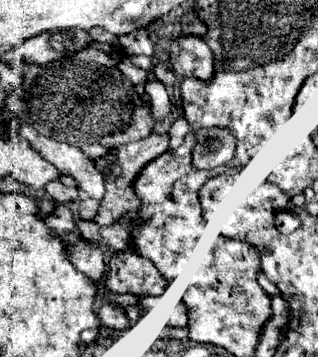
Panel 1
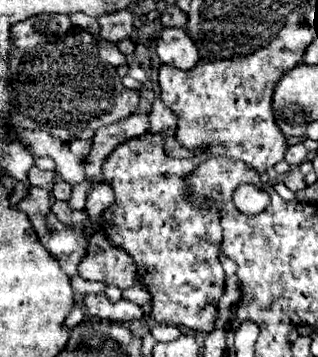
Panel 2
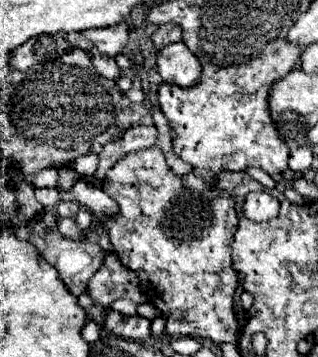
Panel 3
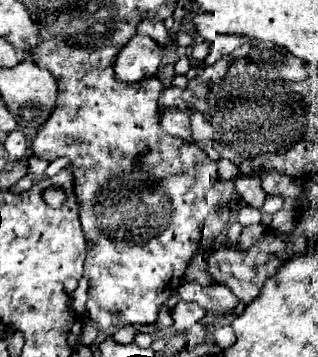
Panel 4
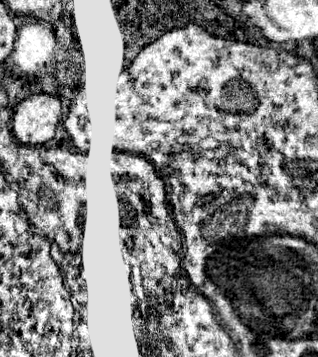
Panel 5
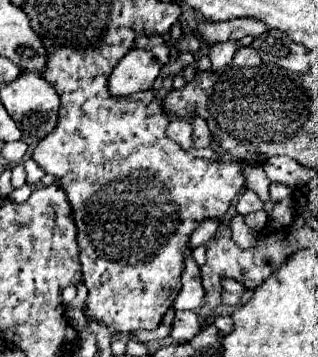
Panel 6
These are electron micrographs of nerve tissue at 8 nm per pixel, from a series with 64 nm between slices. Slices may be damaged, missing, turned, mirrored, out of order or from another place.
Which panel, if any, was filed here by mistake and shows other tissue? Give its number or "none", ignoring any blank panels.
5

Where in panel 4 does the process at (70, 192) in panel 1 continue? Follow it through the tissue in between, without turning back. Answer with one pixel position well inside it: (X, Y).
(272, 204)

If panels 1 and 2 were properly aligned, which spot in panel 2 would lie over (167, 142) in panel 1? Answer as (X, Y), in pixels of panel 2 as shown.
(145, 128)

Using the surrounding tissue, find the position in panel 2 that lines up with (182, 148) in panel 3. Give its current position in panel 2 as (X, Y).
(178, 135)

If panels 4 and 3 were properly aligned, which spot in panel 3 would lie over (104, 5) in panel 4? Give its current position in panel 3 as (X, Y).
(214, 15)

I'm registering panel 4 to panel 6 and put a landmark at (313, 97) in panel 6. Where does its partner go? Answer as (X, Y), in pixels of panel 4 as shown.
(312, 107)

